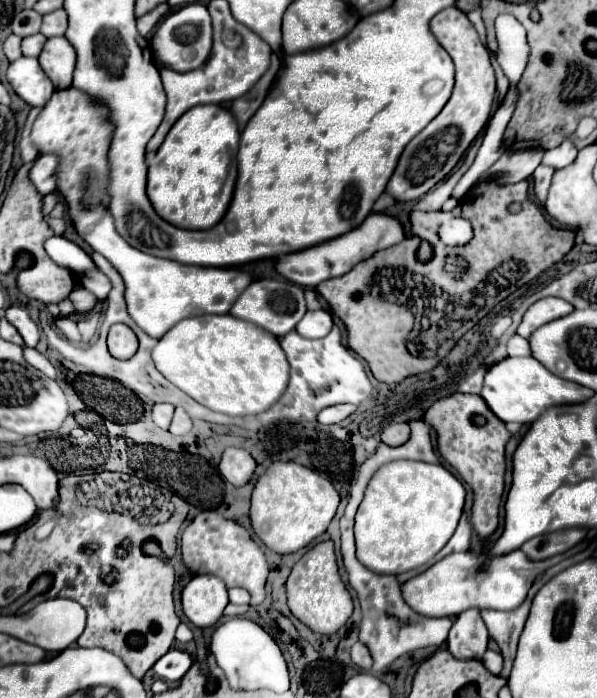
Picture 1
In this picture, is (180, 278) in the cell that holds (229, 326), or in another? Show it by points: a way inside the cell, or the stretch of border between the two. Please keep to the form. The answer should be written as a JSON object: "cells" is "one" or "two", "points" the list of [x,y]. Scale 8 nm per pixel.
{"cells":"two","points":[[158,340],[161,337],[163,337],[165,333],[168,333],[169,329],[172,329],[179,321],[182,321],[183,319],[208,314],[230,314]]}

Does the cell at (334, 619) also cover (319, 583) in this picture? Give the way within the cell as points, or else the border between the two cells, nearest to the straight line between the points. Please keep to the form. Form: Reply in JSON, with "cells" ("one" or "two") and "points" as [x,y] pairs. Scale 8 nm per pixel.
{"cells":"one","points":[[330,598]]}

